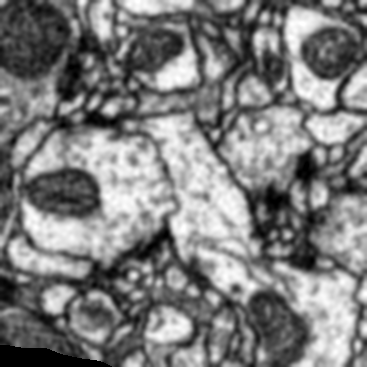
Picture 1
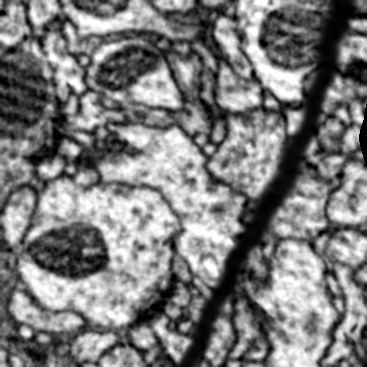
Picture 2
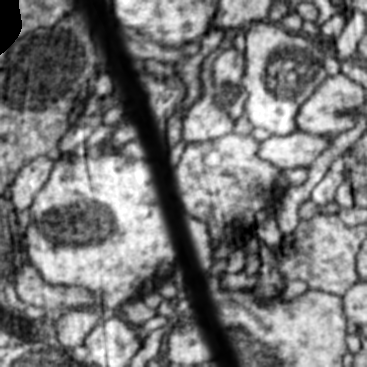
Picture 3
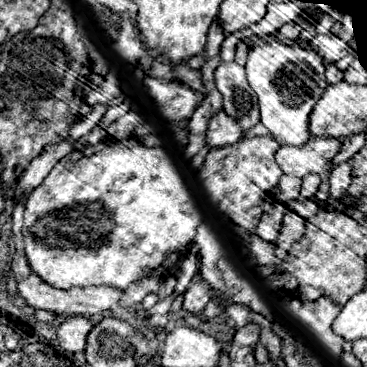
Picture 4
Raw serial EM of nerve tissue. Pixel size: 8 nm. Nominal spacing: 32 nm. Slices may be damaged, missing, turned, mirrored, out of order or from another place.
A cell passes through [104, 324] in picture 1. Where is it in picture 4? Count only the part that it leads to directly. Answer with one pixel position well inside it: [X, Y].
[112, 347]

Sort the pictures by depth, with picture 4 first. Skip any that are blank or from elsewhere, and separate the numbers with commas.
4, 1, 3, 2

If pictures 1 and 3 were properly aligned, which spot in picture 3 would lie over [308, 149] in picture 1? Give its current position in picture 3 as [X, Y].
[268, 176]

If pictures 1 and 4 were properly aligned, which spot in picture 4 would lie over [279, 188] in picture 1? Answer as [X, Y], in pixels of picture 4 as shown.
[246, 229]

